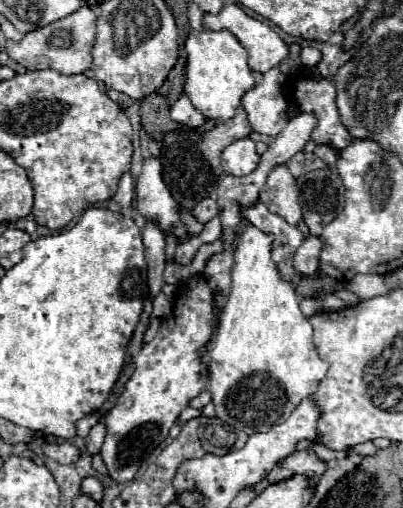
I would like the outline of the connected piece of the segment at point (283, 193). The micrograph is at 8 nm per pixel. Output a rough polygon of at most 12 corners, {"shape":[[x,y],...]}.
{"shape":[[277,164],[259,200],[289,224],[301,220],[295,178]]}

